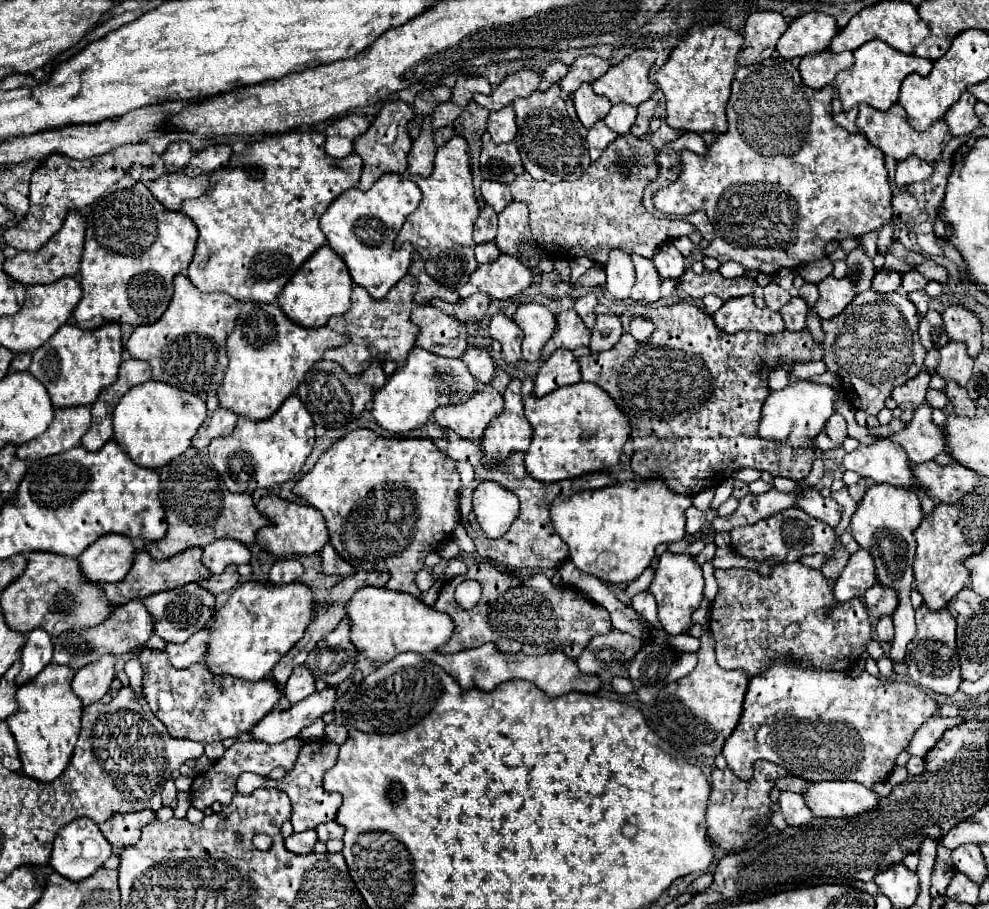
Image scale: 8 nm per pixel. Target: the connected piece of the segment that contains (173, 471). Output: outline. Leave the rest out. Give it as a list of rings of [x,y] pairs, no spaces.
[[[187,448],[181,456],[159,468],[161,476],[161,504],[167,516],[167,536],[157,544],[145,544],[145,550],[153,560],[171,558],[187,548],[205,548],[213,540],[231,538],[239,540],[247,548],[255,546],[257,530],[267,526],[269,520],[261,516],[249,494],[233,494],[225,488],[221,476],[209,466],[207,454],[197,448]]]

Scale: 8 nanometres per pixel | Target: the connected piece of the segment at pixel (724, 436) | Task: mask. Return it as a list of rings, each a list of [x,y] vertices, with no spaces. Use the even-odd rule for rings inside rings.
[[[679,302],[665,308],[633,304],[621,316],[621,322],[625,332],[617,346],[609,352],[581,356],[579,366],[583,380],[601,386],[629,416],[633,442],[631,470],[639,478],[659,478],[669,490],[685,496],[695,496],[705,488],[717,488],[739,468],[755,468],[759,472],[791,478],[795,482],[809,476],[815,460],[813,452],[793,452],[793,448],[769,444],[757,434],[761,404],[765,402],[765,396],[769,396],[767,376],[779,364],[779,360],[785,358],[789,362],[803,362],[823,358],[823,346],[813,342],[807,328],[801,332],[783,330],[775,336],[765,336],[759,332],[727,334],[713,324],[713,318],[709,314],[689,302]],[[633,316],[643,316],[645,320],[651,320],[655,324],[655,332],[647,340],[639,342],[631,336],[629,322]]]

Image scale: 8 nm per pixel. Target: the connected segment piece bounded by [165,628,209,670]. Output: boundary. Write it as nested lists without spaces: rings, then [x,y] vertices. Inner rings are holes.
[[[203,628],[197,632],[197,636],[191,636],[185,644],[167,644],[165,652],[169,656],[169,662],[173,668],[189,668],[195,662],[201,662],[205,656],[205,644],[209,638],[209,628]]]

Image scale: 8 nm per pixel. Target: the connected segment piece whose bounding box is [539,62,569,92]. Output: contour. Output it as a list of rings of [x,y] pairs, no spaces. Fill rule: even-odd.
[[[553,62],[545,72],[543,72],[543,76],[541,76],[541,86],[539,86],[539,90],[541,92],[545,92],[551,84],[555,84],[555,82],[559,82],[565,74],[569,72],[569,68],[565,66],[565,64],[561,64],[561,62]]]

